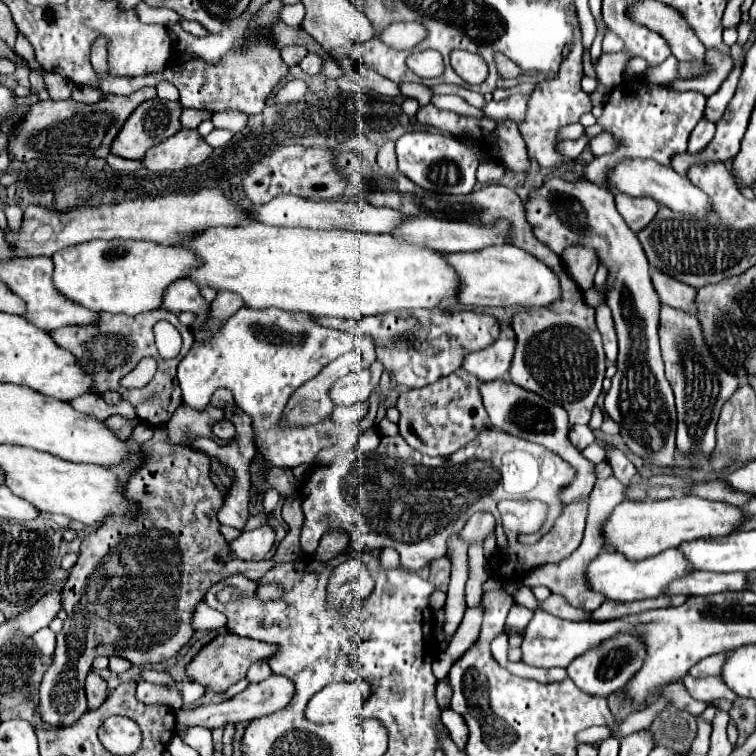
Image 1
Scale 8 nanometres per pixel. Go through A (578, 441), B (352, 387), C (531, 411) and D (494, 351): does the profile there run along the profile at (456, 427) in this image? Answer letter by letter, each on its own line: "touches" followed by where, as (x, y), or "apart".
A: apart
B: apart
C: touches (483, 404)
D: touches (471, 374)

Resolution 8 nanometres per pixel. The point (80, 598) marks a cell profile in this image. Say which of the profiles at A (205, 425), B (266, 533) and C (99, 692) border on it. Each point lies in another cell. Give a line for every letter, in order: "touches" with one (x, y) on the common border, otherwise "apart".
A: touches (171, 442)
B: touches (240, 558)
C: touches (85, 691)

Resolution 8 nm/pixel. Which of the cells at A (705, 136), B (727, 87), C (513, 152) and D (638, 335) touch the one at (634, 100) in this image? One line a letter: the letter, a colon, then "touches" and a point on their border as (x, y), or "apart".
A: touches (692, 130)
B: touches (705, 107)
C: apart
D: touches (595, 183)

